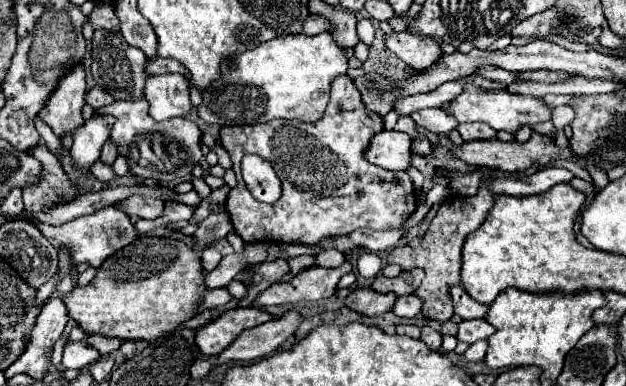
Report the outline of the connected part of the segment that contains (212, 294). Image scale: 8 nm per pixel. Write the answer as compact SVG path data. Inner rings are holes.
M225 287L210 289L205 292L202 299L202 310L206 308L214 308L219 305L225 305L232 301L234 297L229 293Z

